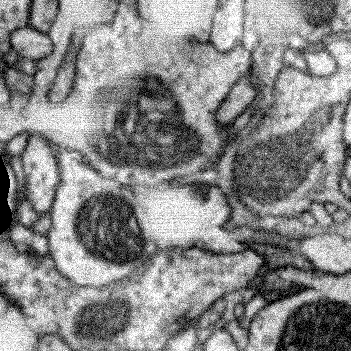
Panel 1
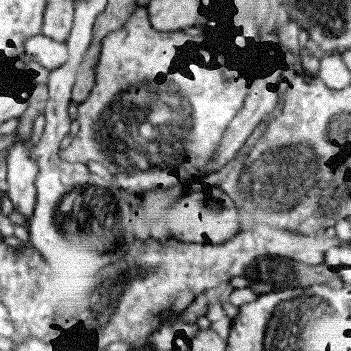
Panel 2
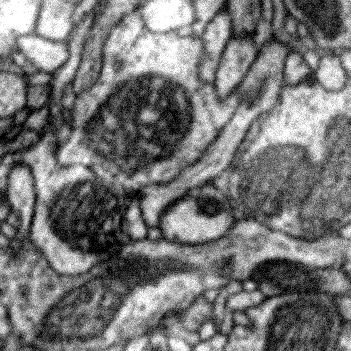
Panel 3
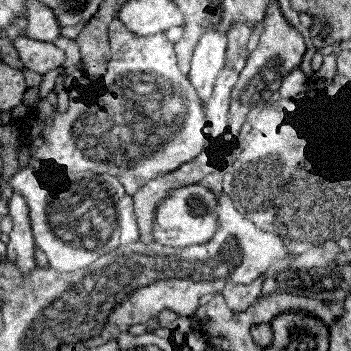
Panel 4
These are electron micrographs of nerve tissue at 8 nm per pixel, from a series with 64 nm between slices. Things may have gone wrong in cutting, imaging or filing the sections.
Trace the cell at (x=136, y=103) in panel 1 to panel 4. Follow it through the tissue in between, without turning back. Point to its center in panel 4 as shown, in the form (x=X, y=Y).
(x=86, y=139)

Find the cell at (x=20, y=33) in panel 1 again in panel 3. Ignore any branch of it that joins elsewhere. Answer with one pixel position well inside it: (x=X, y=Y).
(x=47, y=56)

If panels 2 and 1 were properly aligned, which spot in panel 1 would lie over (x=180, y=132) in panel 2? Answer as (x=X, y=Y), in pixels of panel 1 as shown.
(x=163, y=124)

